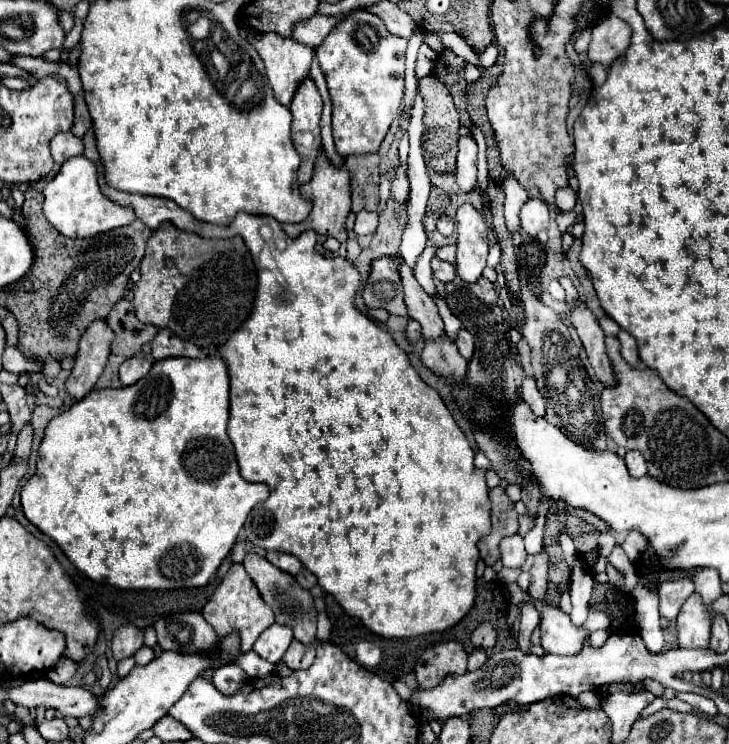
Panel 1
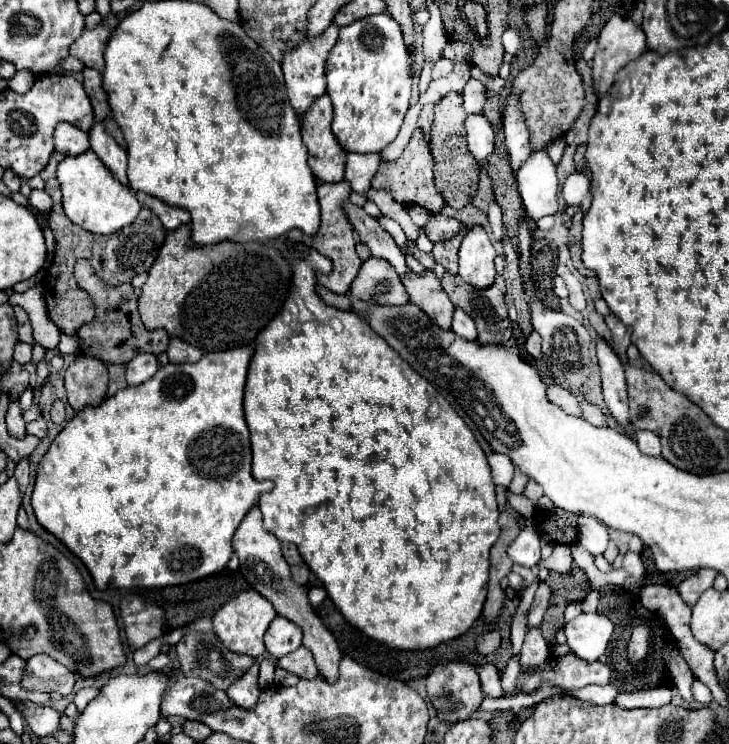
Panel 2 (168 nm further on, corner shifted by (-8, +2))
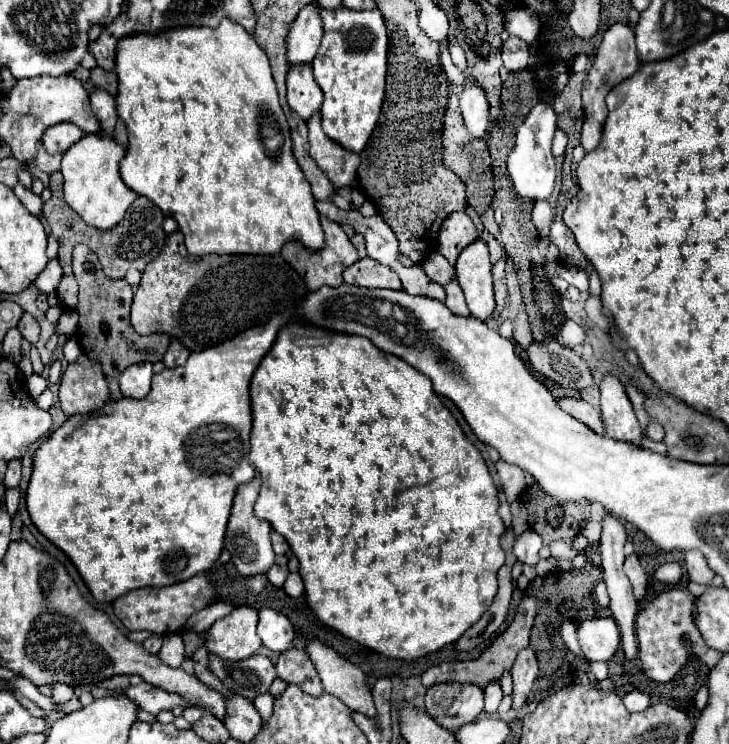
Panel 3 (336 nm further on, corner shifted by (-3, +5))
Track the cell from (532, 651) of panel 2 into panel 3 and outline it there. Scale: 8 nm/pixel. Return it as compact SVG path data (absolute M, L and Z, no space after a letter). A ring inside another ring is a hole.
M532 647L522 649L522 653L518 653L516 663L512 667L512 681L514 681L514 693L512 693L512 709L520 709L522 705L526 705L528 695L532 691L534 681L538 679L538 663L534 657Z

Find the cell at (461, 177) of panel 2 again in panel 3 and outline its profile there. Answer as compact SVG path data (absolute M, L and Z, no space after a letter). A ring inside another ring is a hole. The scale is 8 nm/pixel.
M450 95L448 101L448 109L444 113L444 165L448 169L452 169L464 183L468 189L468 205L476 209L478 215L482 215L490 203L494 201L494 173L492 173L492 159L490 159L490 151L484 139L474 139L464 125L460 107L458 107L458 97Z

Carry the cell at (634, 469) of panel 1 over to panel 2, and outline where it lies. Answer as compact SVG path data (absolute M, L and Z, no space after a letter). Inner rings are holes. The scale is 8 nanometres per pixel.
M637 430L637 444L639 450L647 456L659 456L661 454L661 444L659 444L659 436L653 432L645 432L645 430Z

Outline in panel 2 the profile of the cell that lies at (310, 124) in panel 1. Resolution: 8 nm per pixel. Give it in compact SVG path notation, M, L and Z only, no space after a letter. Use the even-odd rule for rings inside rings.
M327 94L315 98L301 118L303 144L309 150L309 166L319 182L341 182L345 152L331 132L333 104Z

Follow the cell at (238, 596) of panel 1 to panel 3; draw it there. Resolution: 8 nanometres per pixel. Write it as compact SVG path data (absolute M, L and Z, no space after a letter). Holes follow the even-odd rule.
M238 607L228 617L216 621L210 627L206 647L210 653L224 661L242 661L252 657L262 645L256 635L258 611L252 607Z

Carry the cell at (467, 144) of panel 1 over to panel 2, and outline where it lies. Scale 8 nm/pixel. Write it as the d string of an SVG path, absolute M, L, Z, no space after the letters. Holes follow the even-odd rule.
M471 114L465 120L465 130L467 130L467 148L469 154L477 162L485 162L485 158L493 152L493 142L495 134L489 124L489 120L483 114Z

